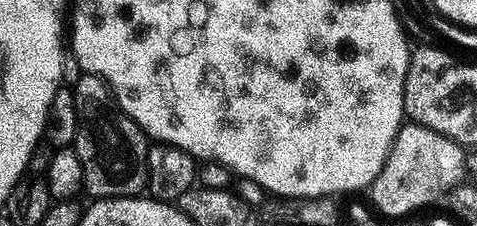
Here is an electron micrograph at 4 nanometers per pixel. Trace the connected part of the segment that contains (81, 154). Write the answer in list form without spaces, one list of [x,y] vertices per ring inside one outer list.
[[[84,73],[71,88],[71,93],[76,110],[74,150],[78,161],[82,161],[84,191],[96,199],[139,196],[148,182],[148,136],[117,105],[107,83],[96,75]]]

